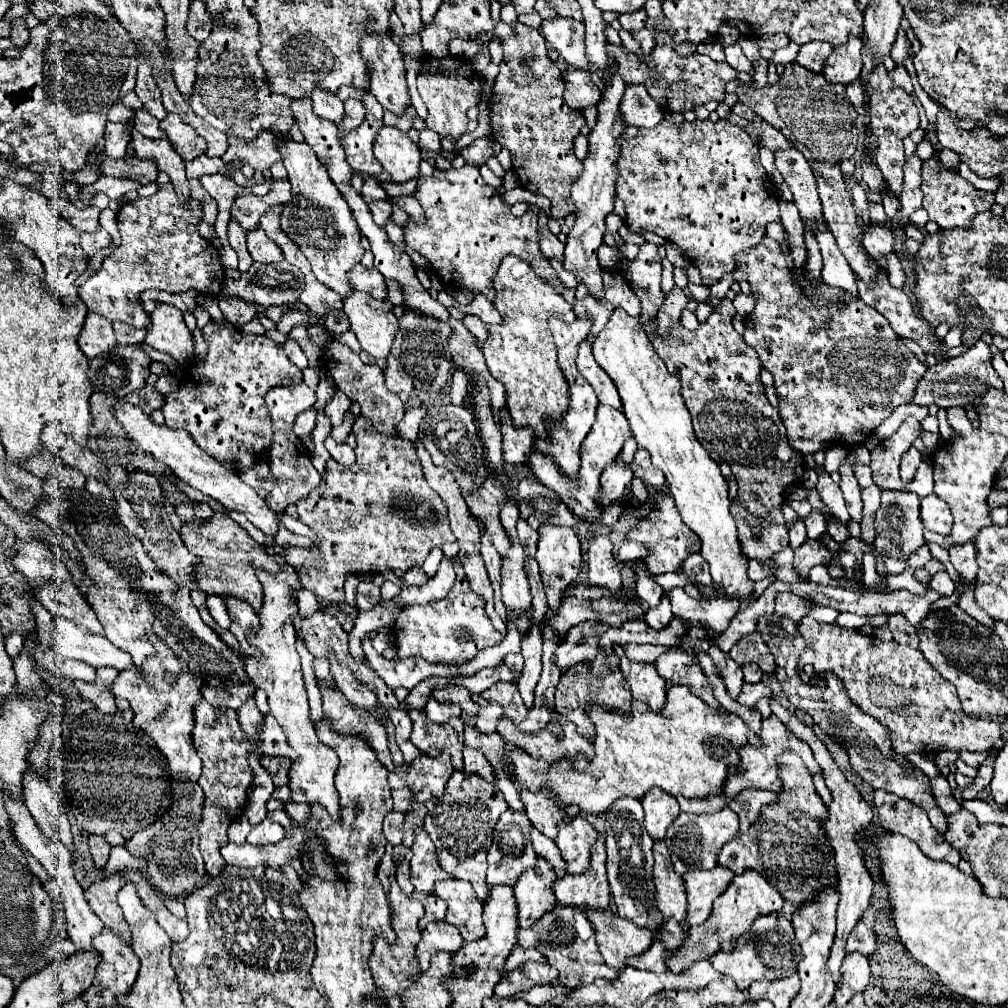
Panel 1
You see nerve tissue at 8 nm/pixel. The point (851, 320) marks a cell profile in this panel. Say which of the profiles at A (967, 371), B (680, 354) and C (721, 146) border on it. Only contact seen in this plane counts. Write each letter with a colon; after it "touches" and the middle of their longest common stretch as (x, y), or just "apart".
A: touches (917, 385)
B: touches (788, 436)
C: touches (746, 250)

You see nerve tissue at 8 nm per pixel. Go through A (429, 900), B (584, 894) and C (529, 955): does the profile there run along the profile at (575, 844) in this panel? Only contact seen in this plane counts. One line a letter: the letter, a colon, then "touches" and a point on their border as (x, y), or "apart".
A: apart
B: touches (589, 861)
C: apart

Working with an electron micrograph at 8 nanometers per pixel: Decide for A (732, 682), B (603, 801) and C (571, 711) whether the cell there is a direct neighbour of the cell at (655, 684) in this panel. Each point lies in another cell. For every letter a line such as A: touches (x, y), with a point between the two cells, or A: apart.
A: apart
B: touches (650, 707)
C: touches (627, 683)

